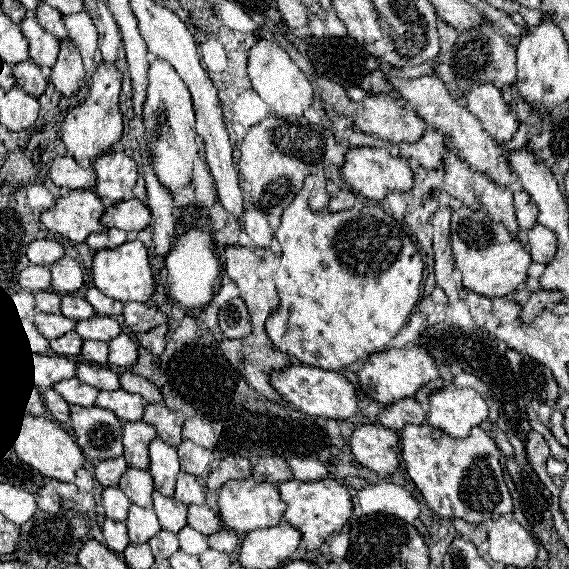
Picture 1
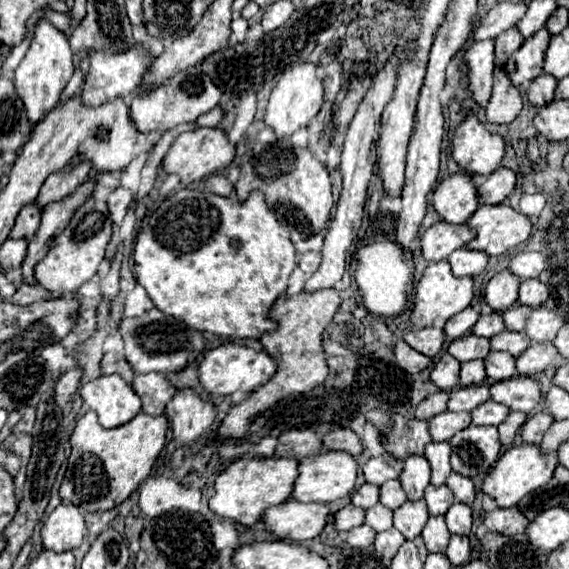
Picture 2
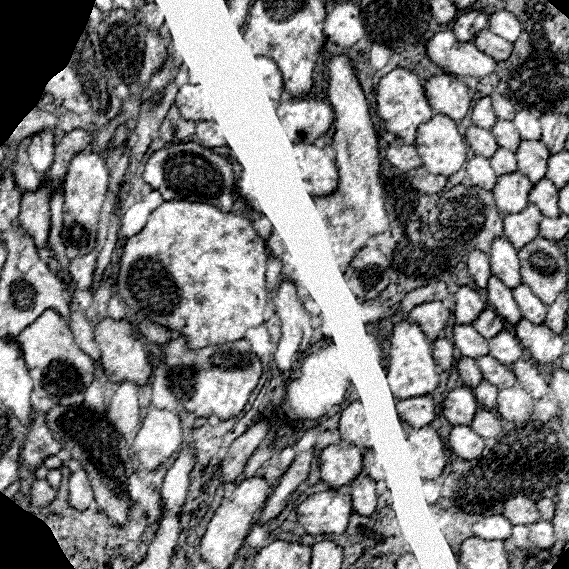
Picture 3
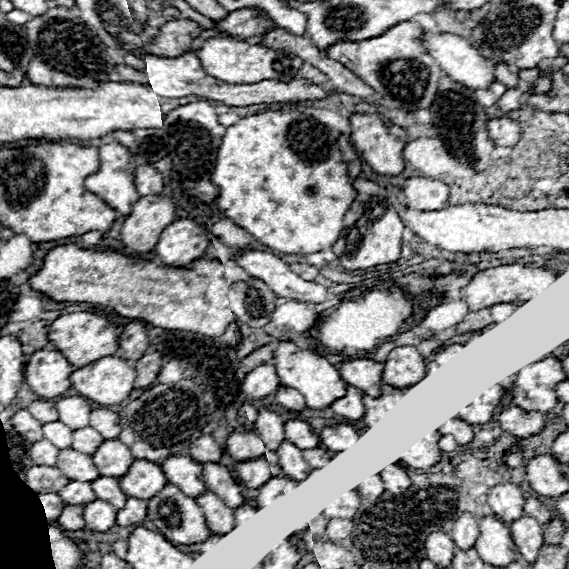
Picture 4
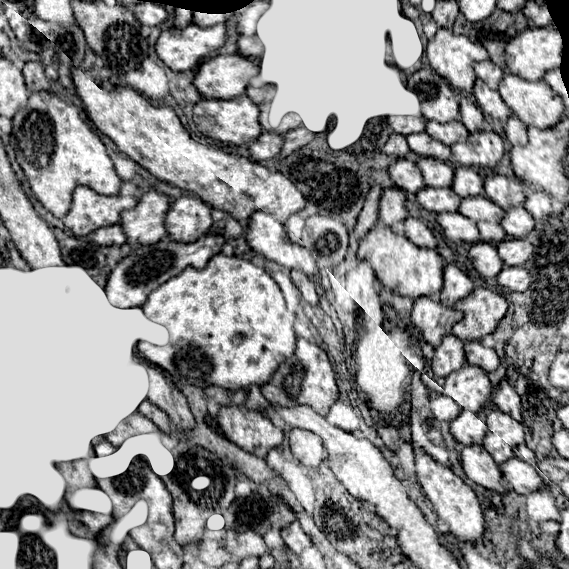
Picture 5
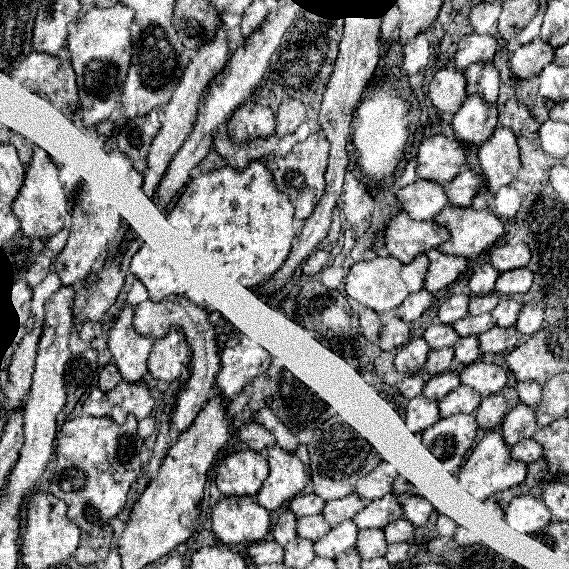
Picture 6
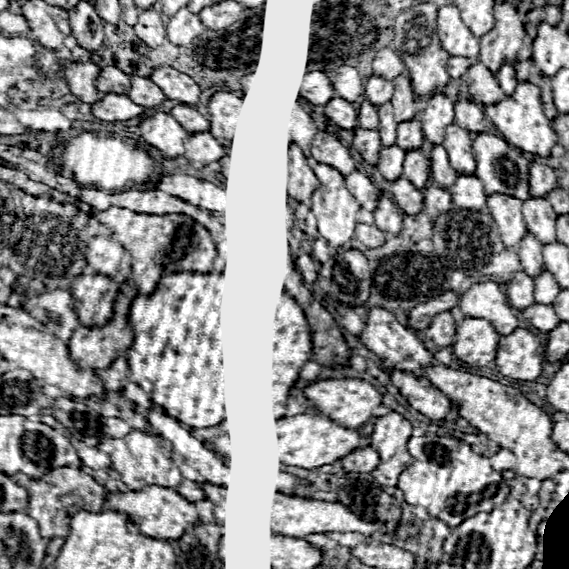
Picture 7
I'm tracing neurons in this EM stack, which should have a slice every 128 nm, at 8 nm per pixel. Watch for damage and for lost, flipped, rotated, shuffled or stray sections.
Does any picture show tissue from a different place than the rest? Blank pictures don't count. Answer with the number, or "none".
none

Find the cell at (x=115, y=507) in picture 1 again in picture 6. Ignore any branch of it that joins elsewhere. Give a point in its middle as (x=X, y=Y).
(x=399, y=531)

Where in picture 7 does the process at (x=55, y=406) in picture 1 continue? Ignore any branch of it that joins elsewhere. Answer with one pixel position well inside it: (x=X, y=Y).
(x=475, y=119)

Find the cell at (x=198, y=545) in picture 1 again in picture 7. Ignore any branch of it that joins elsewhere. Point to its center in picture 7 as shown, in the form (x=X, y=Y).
(x=568, y=307)

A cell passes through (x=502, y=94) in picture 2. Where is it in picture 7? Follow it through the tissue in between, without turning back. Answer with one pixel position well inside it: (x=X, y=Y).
(x=180, y=87)

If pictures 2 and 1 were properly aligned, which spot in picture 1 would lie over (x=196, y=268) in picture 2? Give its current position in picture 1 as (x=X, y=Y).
(x=361, y=286)

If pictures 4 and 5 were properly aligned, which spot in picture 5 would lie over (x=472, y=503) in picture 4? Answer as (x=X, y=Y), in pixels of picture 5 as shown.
(x=564, y=337)

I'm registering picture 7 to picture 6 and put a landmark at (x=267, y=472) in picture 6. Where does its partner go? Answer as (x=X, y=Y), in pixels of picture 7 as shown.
(x=485, y=316)

